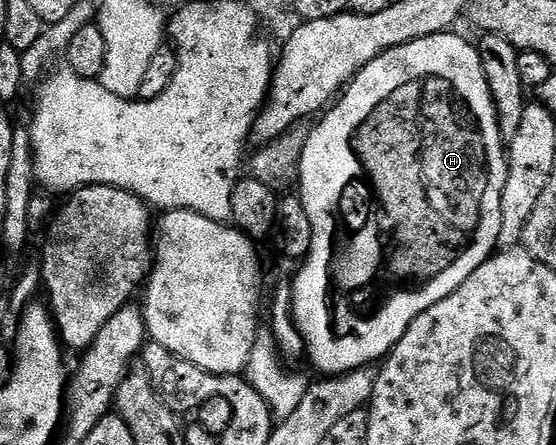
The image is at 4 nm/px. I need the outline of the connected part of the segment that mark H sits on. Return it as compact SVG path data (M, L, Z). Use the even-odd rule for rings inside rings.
M451 30L432 34L428 38L420 38L416 42L408 42L404 46L382 52L353 76L333 107L317 121L319 124L309 129L296 184L302 187L300 195L304 210L308 210L308 222L312 222L312 242L310 253L301 261L302 269L298 277L292 280L292 291L294 320L302 332L308 357L322 371L319 373L340 376L343 372L355 372L357 368L385 361L400 338L404 338L408 326L416 322L424 310L436 306L436 302L455 292L498 248L502 225L500 198L506 181L508 152L498 129L498 115L490 87L484 78L478 49L456 33Z

